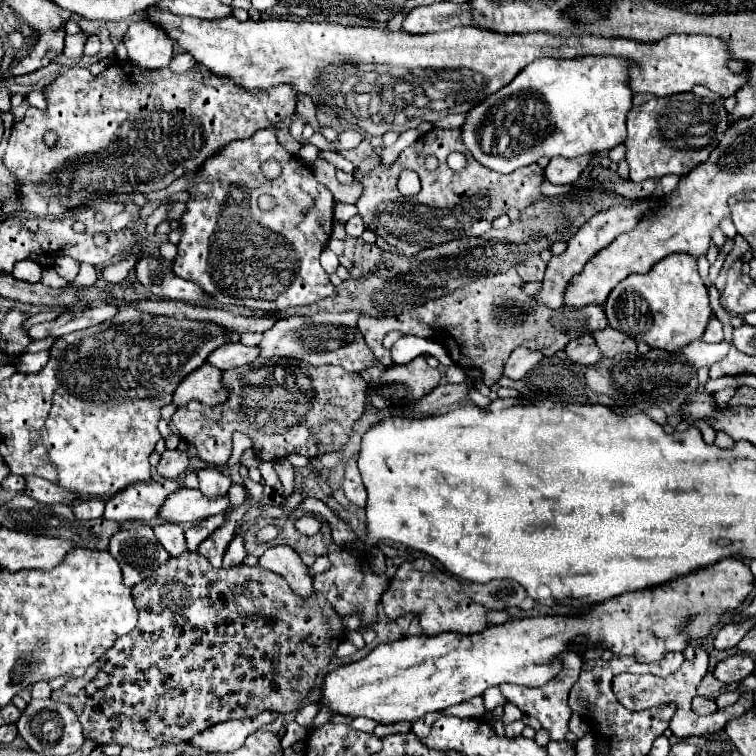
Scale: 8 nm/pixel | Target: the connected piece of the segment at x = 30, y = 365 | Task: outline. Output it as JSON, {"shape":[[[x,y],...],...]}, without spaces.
{"shape":[[[42,351],[42,353],[28,353],[24,355],[22,359],[18,359],[16,363],[16,369],[20,373],[38,373],[48,361],[48,351]]]}

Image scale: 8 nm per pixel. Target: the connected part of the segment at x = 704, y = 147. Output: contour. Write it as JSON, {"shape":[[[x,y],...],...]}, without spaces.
{"shape":[[[638,93],[634,97],[634,107],[626,117],[626,161],[630,165],[630,179],[660,179],[670,173],[684,177],[690,167],[704,163],[710,157],[728,129],[728,117],[720,99],[698,97],[694,93],[676,93],[670,97]]]}

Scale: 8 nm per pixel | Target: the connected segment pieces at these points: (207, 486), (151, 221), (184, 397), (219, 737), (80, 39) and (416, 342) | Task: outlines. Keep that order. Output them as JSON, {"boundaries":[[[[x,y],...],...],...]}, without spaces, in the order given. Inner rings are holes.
{"boundaries":[[[[206,467],[206,469],[200,469],[198,471],[198,479],[200,479],[200,491],[206,495],[206,497],[222,497],[228,493],[232,481],[222,475],[218,469],[214,467]]],[[[166,203],[166,205],[160,205],[150,217],[148,217],[148,231],[156,231],[156,225],[162,221],[162,219],[168,219],[168,211],[174,203]]],[[[204,363],[198,367],[198,371],[192,371],[182,379],[178,385],[178,391],[174,391],[172,403],[176,407],[186,405],[188,401],[200,401],[204,405],[216,405],[224,403],[228,399],[228,391],[220,385],[222,371],[210,363]]],[[[264,711],[256,717],[248,717],[242,721],[224,721],[214,727],[208,727],[206,731],[194,735],[188,743],[192,747],[198,747],[202,751],[214,751],[214,753],[230,753],[244,745],[244,739],[258,731],[260,727],[272,723],[276,719],[276,711]]],[[[76,33],[76,35],[66,35],[66,47],[64,53],[66,57],[80,57],[84,51],[84,43],[86,43],[86,33]]],[[[400,337],[392,347],[392,361],[394,363],[410,363],[418,355],[434,355],[440,359],[442,365],[450,367],[452,359],[442,343],[436,343],[432,339],[420,339],[420,337]]]]}

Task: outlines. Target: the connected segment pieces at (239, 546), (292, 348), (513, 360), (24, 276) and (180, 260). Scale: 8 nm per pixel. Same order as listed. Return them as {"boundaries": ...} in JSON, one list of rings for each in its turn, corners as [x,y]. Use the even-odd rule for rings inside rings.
{"boundaries":[[[[236,535],[234,541],[228,545],[228,549],[226,549],[226,553],[224,553],[224,567],[230,569],[230,567],[234,567],[234,565],[240,565],[246,555],[248,555],[248,553],[246,553],[246,549],[244,549],[242,537]]],[[[358,311],[344,313],[316,313],[304,317],[286,317],[268,329],[260,341],[262,357],[294,357],[310,365],[340,365],[350,373],[368,371],[374,367],[376,357],[358,331]]],[[[518,347],[512,351],[510,359],[504,365],[504,375],[510,379],[522,379],[530,369],[534,369],[544,359],[542,353],[530,351],[526,347]]],[[[20,261],[20,263],[16,263],[12,275],[26,283],[38,283],[42,279],[42,267],[32,261]]],[[[276,127],[262,129],[250,139],[234,141],[220,149],[216,155],[206,159],[194,183],[188,185],[190,201],[186,203],[186,213],[180,223],[184,227],[182,241],[178,243],[178,257],[174,259],[172,271],[198,283],[208,295],[222,303],[222,295],[232,297],[234,305],[242,305],[258,311],[278,311],[296,305],[310,305],[336,293],[330,277],[320,267],[320,253],[326,247],[332,225],[334,225],[334,199],[332,193],[320,185],[312,169],[290,155],[276,139]],[[264,161],[278,161],[282,173],[278,179],[266,179],[260,165]],[[260,195],[272,195],[278,207],[272,211],[262,211],[258,207]]]]}

